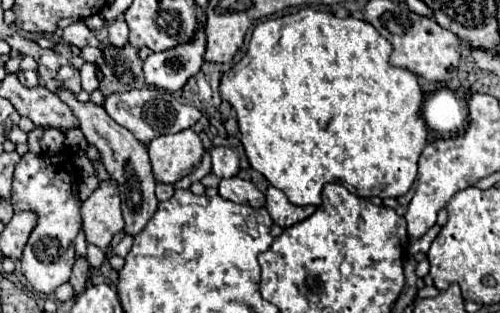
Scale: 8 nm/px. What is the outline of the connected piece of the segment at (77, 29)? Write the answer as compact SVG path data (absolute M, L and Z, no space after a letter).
M77 21L73 25L69 25L63 31L63 41L67 45L75 45L75 47L85 47L85 45L93 45L99 47L99 41L95 39L95 35L89 31L89 27L85 25L85 21Z

